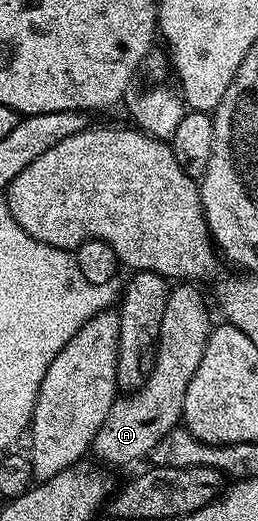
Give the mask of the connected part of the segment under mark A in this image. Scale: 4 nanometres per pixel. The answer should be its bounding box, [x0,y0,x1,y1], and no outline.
[94,283,213,466]

